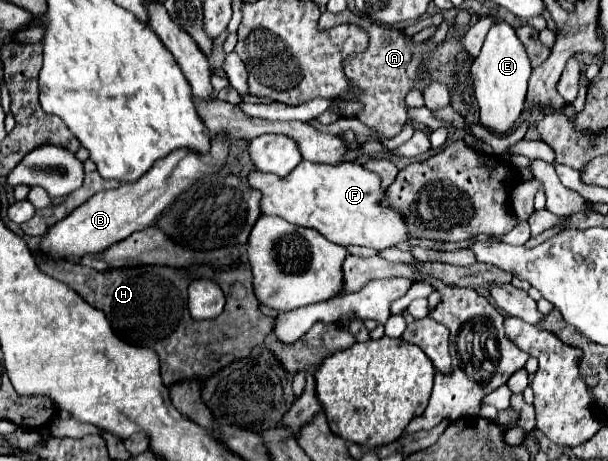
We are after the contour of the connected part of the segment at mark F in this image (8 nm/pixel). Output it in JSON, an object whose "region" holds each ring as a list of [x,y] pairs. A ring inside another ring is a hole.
{"region":[[[302,160],[298,168],[294,168],[284,178],[252,168],[246,180],[254,190],[262,192],[262,214],[280,216],[290,224],[314,228],[334,244],[370,246],[384,250],[402,240],[410,240],[412,244],[420,244],[422,248],[434,248],[432,240],[416,240],[408,236],[402,216],[386,206],[380,178],[374,172],[364,170],[358,162],[342,162],[338,166],[330,166]]]}

